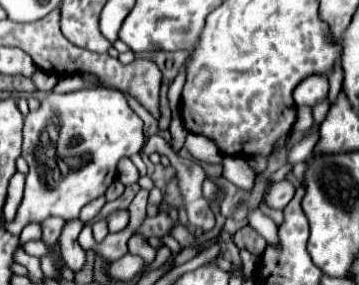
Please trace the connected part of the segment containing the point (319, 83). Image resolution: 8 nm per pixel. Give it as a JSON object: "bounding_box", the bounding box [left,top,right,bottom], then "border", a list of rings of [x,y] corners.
{"bounding_box":[293,75,329,105],"border":[[[311,75],[305,77],[305,81],[301,81],[295,91],[293,91],[293,99],[295,105],[317,105],[319,101],[323,101],[327,97],[329,85],[327,85],[327,77],[325,75]]]}

